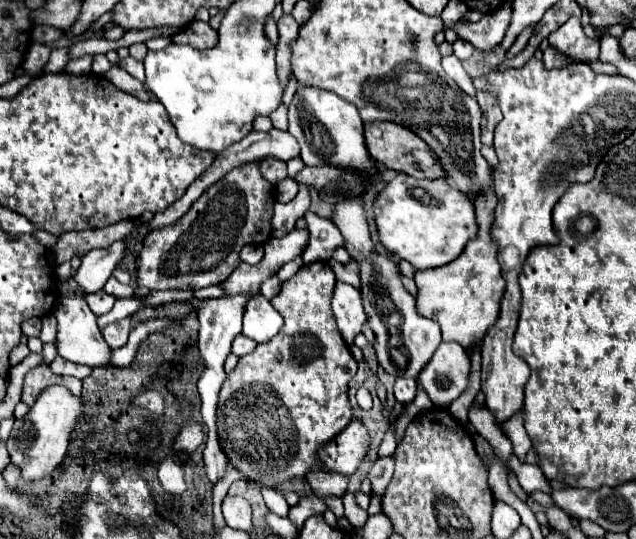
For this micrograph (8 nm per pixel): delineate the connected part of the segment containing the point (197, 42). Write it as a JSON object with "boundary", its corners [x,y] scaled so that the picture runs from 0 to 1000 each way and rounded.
{"boundary":[[[303,37],[291,59],[272,67],[272,74],[278,82],[297,82],[310,93],[322,93],[322,89],[335,89],[344,74],[341,67],[341,56],[335,56],[325,41],[316,41],[316,37]]]}

